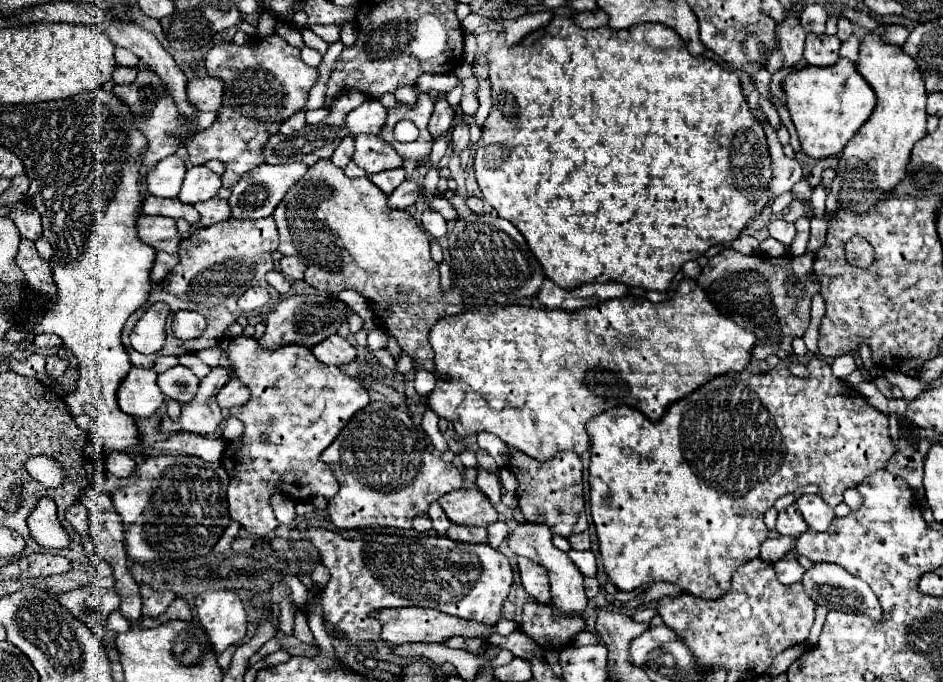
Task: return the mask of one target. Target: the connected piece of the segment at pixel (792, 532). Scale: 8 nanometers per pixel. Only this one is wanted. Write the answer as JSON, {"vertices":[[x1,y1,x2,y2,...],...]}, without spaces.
{"vertices":[[789,505,785,511,779,511,777,517,777,527,775,527,781,535,789,535,789,537,797,537,801,533,805,533,809,527,805,523,805,519,801,517,797,505]]}

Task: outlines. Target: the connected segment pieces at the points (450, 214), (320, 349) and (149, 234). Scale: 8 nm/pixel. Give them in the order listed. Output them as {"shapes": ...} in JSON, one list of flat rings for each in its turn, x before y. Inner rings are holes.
{"shapes":[[[433,197,433,199,431,199,431,203,429,203,429,209,433,209,433,211,441,213,447,221,449,221,449,219,457,219,457,217,459,217,459,215,457,215,457,211,455,211,455,207,453,207,445,197]],[[331,335,329,339,323,339,311,351,319,361,323,361,327,365,337,365,337,367,353,361,353,357,355,357,355,347,341,335]],[[139,215,135,229,137,229,139,239,141,239,143,243,151,245,155,251,177,253,181,235,179,235,179,231,175,229,175,219]]]}

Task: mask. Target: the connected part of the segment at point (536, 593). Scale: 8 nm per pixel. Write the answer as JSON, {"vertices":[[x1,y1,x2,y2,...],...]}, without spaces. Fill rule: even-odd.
{"vertices":[[525,557,517,559,519,573,521,573,521,583,525,591,537,601,537,603,551,603,551,593,549,593,549,581,545,575,545,569]]}

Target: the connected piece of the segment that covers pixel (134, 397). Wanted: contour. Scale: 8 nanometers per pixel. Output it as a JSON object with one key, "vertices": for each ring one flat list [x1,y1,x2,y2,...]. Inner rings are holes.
{"vertices":[[131,367,119,385,117,403,127,415,151,417,165,403,165,395,157,385,155,369]]}

